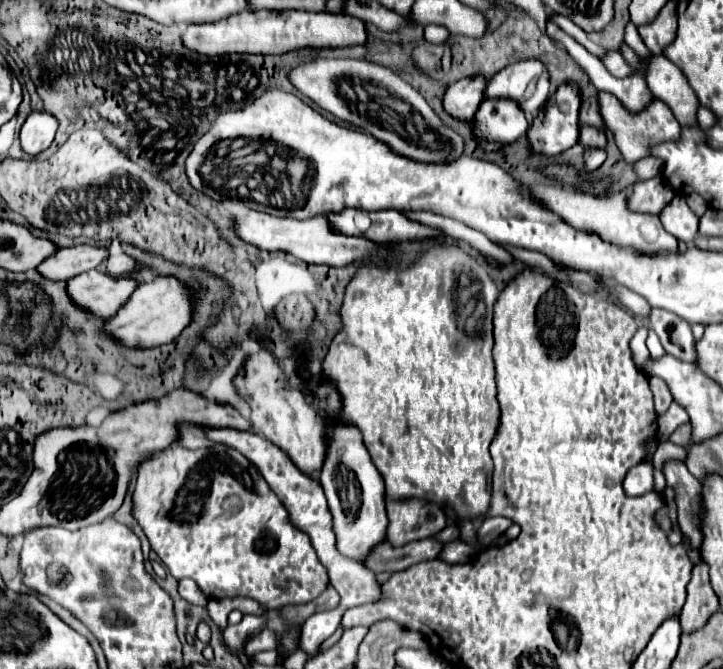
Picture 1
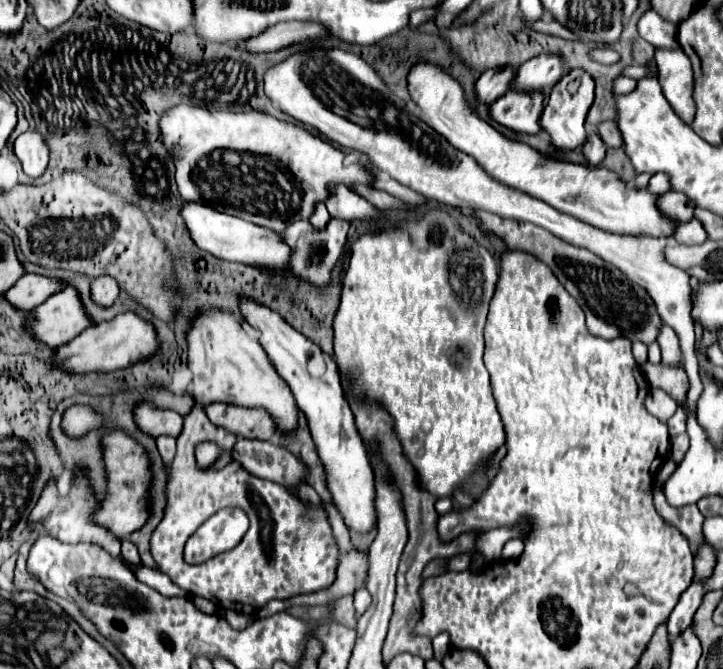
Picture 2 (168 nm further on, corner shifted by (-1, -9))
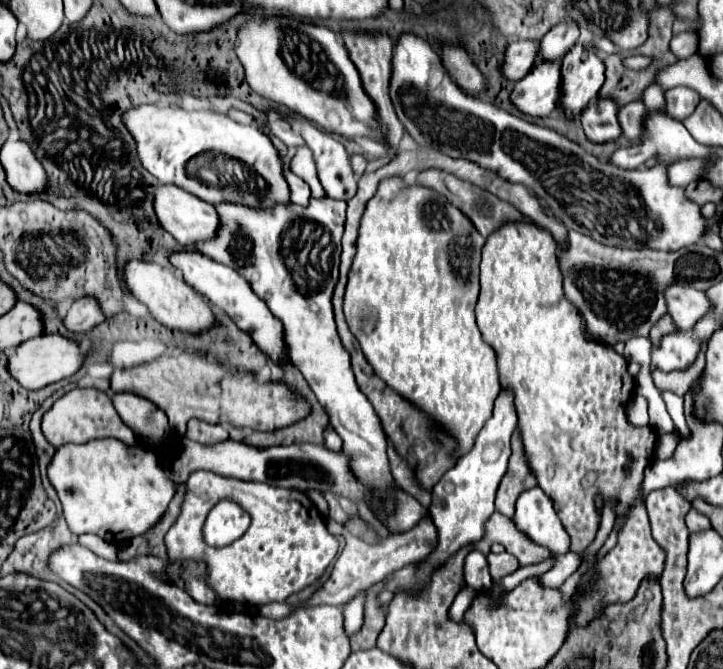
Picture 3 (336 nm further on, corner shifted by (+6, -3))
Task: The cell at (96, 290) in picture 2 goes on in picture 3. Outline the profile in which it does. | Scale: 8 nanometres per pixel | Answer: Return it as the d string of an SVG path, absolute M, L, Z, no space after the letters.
M93 297L77 299L71 305L69 313L65 315L65 327L75 333L89 331L91 327L95 327L103 321L105 321L105 313L101 313L101 307L97 305L97 301L93 301Z

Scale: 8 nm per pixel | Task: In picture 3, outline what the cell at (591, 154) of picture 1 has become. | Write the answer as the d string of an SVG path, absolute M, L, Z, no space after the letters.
M601 99L583 109L581 123L587 139L593 143L615 141L621 135L617 123L617 105L611 99Z

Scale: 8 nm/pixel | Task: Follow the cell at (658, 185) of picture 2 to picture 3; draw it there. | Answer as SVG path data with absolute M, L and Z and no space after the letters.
M685 159L685 161L677 161L671 163L667 169L667 177L669 183L675 187L685 187L693 181L701 179L701 161L699 159Z

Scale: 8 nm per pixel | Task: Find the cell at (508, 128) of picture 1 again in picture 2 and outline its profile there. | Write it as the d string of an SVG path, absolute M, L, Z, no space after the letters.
M510 89L506 95L492 103L492 117L504 127L518 133L538 133L540 115L544 109L546 93Z

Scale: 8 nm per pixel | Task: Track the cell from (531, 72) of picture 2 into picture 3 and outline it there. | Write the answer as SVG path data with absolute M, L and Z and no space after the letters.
M567 23L555 25L539 43L539 57L541 61L561 61L565 53L577 43L579 31L575 27L569 27Z

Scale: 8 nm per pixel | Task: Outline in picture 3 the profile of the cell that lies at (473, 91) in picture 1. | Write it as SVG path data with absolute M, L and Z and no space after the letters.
M515 41L509 43L503 63L501 63L501 75L509 81L519 81L527 75L527 71L537 61L537 45L531 41Z

